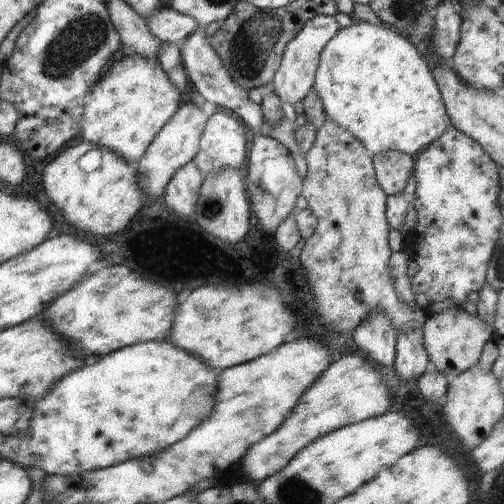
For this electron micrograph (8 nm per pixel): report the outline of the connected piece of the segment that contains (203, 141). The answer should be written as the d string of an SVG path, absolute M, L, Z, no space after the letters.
M219 109L208 118L193 160L204 177L220 173L222 168L241 170L250 139L248 129L238 118Z

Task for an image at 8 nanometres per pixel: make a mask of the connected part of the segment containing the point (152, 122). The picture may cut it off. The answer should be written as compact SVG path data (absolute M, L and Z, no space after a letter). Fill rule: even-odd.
M131 51L116 62L110 72L94 83L90 89L84 116L81 122L79 134L84 142L94 142L100 148L108 148L116 152L120 158L128 163L140 160L154 137L162 130L162 127L176 114L183 101L183 93L172 84L172 80L166 76L157 58L144 58Z

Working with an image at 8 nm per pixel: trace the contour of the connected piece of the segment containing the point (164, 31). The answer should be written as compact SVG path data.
M163 7L156 10L150 18L145 19L148 30L152 36L156 36L163 43L182 44L194 30L198 30L200 24L191 16L176 12L172 7Z

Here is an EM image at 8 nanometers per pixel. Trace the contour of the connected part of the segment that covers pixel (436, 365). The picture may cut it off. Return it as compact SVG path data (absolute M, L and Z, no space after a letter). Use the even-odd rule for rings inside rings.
M446 310L427 316L424 323L424 348L430 358L430 367L442 372L448 379L462 374L477 364L486 342L492 338L493 326L488 326L478 314L467 310Z

